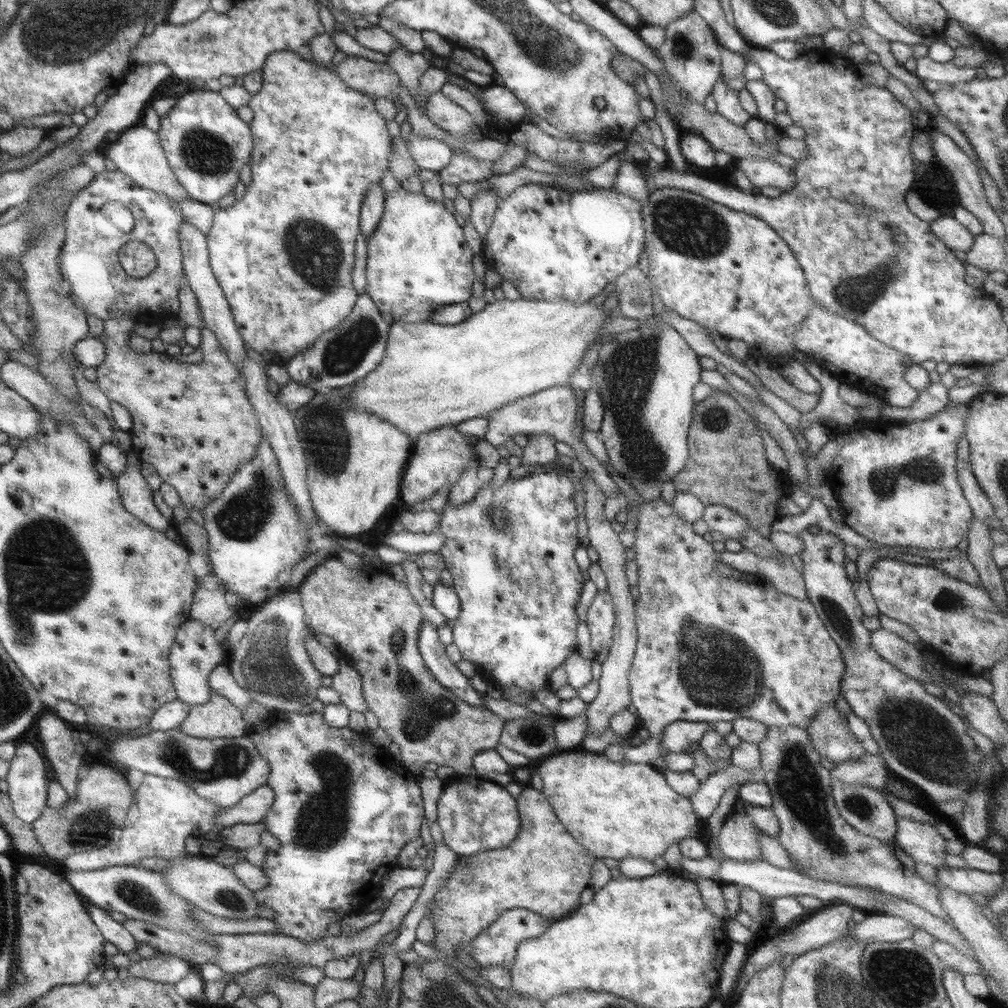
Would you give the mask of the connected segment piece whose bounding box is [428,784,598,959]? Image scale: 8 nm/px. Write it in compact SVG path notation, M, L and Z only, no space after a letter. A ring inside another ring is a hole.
M525 785L522 794L517 798L517 809L521 820L521 831L518 831L509 846L470 856L460 855L446 884L434 895L436 908L432 912L428 911L432 914L430 919L436 932L432 946L448 959L457 959L457 952L468 948L480 932L484 932L502 913L512 908L526 908L550 921L568 917L580 908L580 895L584 889L589 888L590 872L598 858L566 830L542 791Z

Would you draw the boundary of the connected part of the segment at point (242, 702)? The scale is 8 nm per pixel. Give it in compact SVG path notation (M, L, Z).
M218 665L210 672L208 678L210 688L214 693L228 699L238 710L244 712L245 708L252 702L251 696L236 682L232 672L226 665Z

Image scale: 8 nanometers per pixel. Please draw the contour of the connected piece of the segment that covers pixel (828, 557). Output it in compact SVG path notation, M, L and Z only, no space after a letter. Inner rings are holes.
M810 530L800 534L804 551L800 554L804 560L804 570L801 572L807 588L808 600L815 606L819 617L828 629L834 642L840 647L843 660L844 678L840 682L840 692L852 708L852 712L869 724L870 732L880 747L881 757L887 768L900 778L905 778L921 788L933 802L950 802L951 800L966 800L969 792L979 784L979 768L983 763L980 752L972 737L966 733L962 717L952 711L950 705L940 697L926 692L923 683L910 678L886 662L872 646L869 628L862 624L865 617L854 591L856 587L846 575L844 558L846 544L838 535L821 532L810 534Z

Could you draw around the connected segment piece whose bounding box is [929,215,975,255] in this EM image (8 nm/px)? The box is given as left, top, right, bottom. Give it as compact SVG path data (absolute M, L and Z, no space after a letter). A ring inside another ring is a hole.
M938 216L929 222L931 231L948 248L963 255L974 244L975 236L961 223L952 216Z

